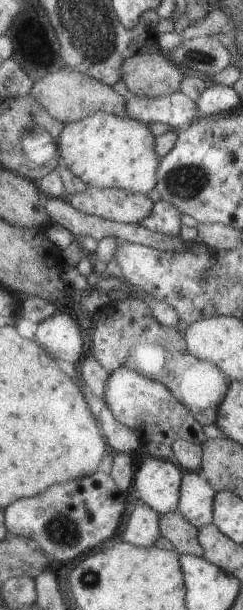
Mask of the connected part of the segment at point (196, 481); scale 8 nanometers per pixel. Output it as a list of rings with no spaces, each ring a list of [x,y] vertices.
[[[185,471],[180,485],[178,510],[197,529],[213,524],[215,494],[213,486],[198,472]]]

